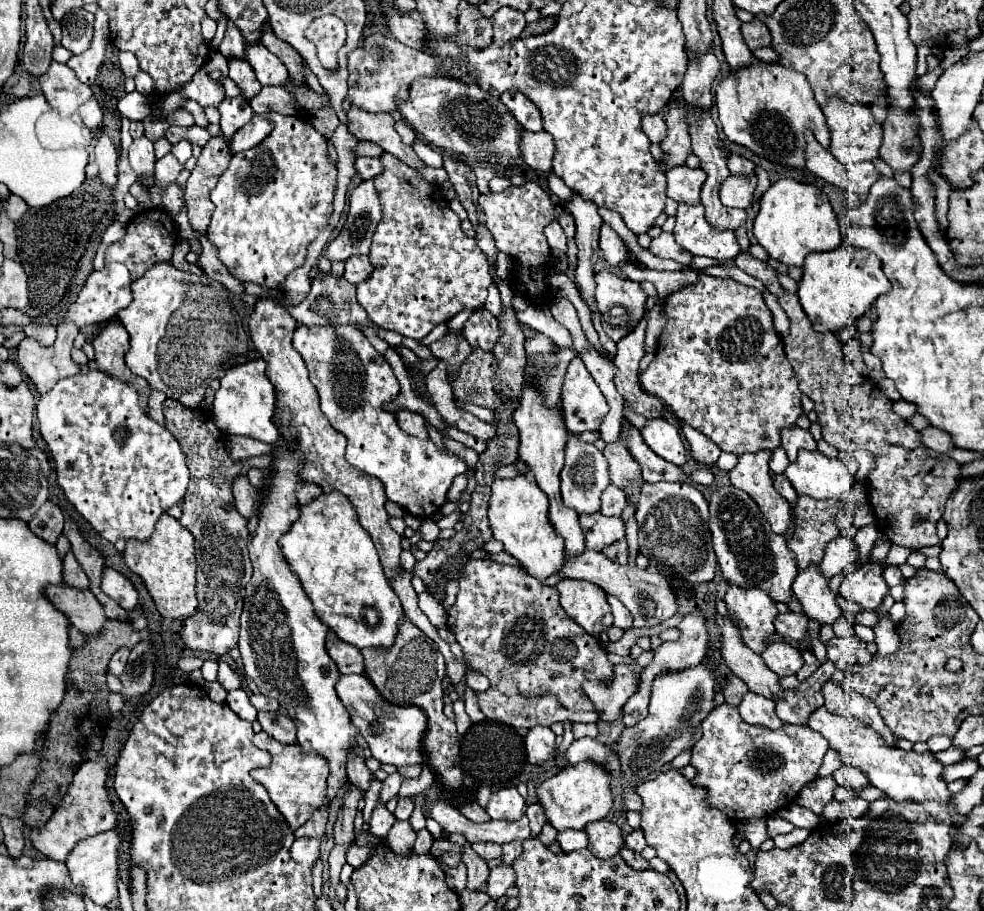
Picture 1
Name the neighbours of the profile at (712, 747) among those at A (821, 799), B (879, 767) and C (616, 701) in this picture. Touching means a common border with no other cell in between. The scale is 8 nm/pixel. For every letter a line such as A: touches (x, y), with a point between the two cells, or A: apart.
A: touches (802, 788)
B: touches (820, 733)
C: apart

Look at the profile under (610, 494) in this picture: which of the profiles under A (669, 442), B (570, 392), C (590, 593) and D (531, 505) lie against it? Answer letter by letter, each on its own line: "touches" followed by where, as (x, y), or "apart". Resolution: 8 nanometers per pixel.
A: apart
B: apart
C: apart
D: apart

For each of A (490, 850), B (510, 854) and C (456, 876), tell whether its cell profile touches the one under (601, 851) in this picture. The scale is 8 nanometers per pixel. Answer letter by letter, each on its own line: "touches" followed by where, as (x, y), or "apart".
A: apart
B: apart
C: apart

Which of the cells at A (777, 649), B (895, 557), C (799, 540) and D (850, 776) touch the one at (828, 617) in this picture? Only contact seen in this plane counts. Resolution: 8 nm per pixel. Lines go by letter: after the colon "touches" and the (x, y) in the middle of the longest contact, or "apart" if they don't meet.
A: apart
B: apart
C: touches (807, 568)
D: apart

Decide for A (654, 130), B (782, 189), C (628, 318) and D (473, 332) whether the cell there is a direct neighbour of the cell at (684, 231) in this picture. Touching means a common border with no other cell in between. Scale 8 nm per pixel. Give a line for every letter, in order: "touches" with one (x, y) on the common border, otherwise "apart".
A: apart
B: apart
C: apart
D: apart

